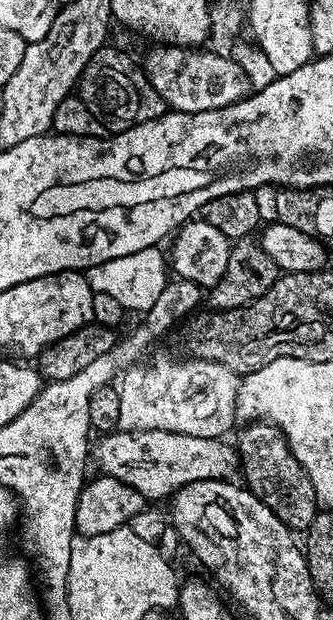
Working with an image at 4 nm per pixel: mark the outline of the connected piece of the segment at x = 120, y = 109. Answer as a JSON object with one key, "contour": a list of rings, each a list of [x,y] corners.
{"contour":[[[105,45],[97,53],[93,53],[77,84],[77,94],[89,113],[93,113],[93,117],[104,125],[112,123],[115,129],[135,127],[139,123],[167,114],[167,103],[161,93],[157,93],[157,89],[149,85],[142,66],[138,62],[134,63],[125,52],[111,46]]]}

